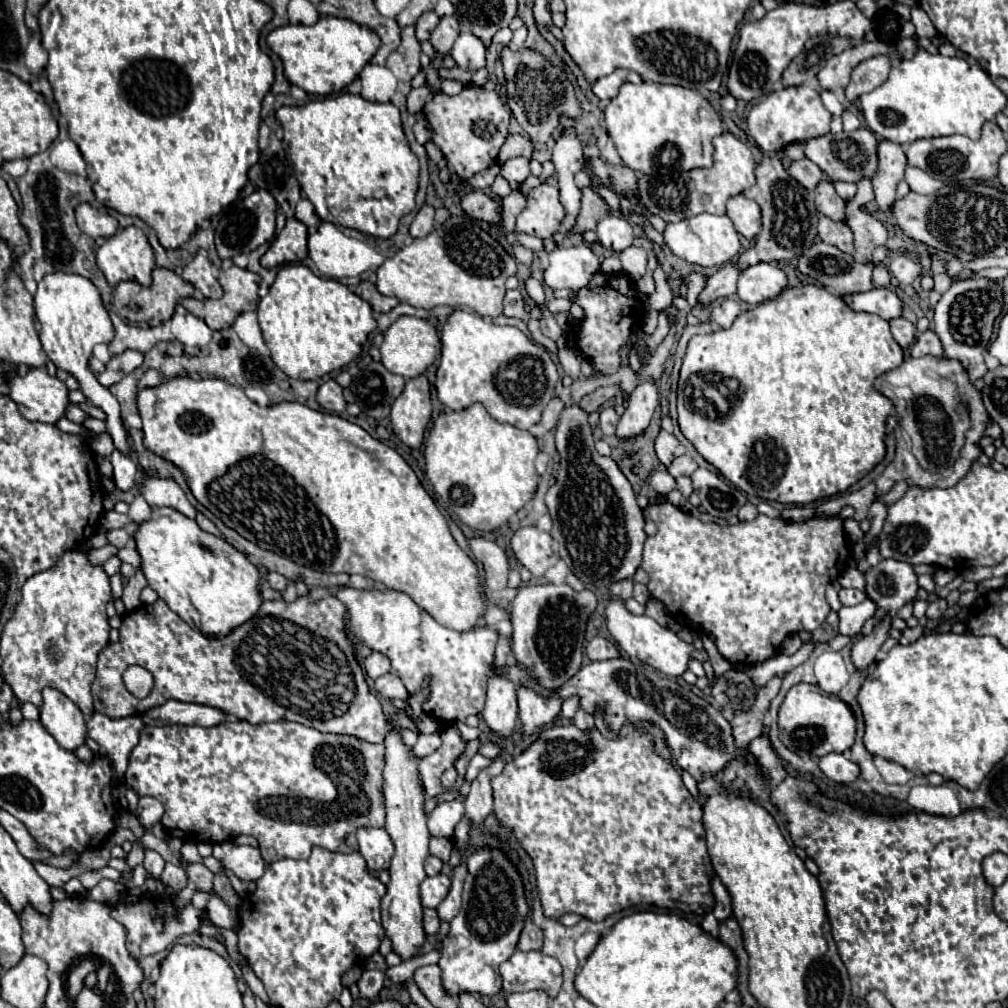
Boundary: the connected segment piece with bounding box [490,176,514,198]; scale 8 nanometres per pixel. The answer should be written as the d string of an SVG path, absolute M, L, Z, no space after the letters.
M498 176L498 178L494 180L494 184L490 186L490 190L492 190L498 198L506 198L508 194L512 194L512 192L514 192L514 190L510 188L510 184L508 184L502 176Z

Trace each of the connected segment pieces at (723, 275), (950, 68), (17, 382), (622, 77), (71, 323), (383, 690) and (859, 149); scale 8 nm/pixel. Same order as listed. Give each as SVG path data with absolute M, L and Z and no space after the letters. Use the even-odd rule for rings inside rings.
M726 264L716 274L712 274L708 278L704 290L698 296L700 308L708 308L718 298L724 298L724 296L734 294L736 292L736 280L738 280L740 274L742 274L742 270L738 270L734 264Z
M922 48L914 58L896 64L884 84L860 96L866 126L880 138L896 144L952 134L978 140L982 124L1002 112L1004 106L1006 96L984 70L972 68L964 58L928 54Z
M30 368L26 376L14 374L8 380L10 398L18 404L18 410L26 420L56 422L70 406L66 384L54 376L48 376L44 368Z
M618 68L614 70L612 74L604 76L604 78L598 78L592 86L594 94L600 98L600 100L612 100L616 94L618 94L618 88L622 86L622 82L634 82L634 84L640 84L642 78L640 74L632 72L632 70L626 70L626 68Z
M46 274L46 278L42 278L42 282L38 282L38 292L34 294L34 312L42 326L40 342L48 354L48 358L58 368L76 376L84 396L94 406L102 408L108 414L106 426L108 426L108 434L114 440L114 446L120 452L130 454L126 430L120 420L118 400L114 398L114 394L108 388L98 384L96 376L88 368L88 358L92 356L92 348L100 342L108 344L114 338L114 328L112 328L110 316L104 310L104 304L102 304L102 298L100 298L100 292L96 290L96 286L88 278L82 278L80 274Z
M384 674L380 678L376 678L376 690L388 698L408 698L408 690L402 684L400 678L396 678L394 674Z
M862 128L854 132L840 132L840 134L824 134L818 138L808 140L806 144L806 158L810 158L832 182L860 182L862 178L874 178L878 170L878 140L876 136ZM838 140L854 140L854 142L838 142Z

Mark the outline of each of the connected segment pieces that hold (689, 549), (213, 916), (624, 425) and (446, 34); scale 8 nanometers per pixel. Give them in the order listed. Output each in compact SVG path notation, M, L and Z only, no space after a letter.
M658 496L658 500L654 504L648 504L648 508L644 508L644 514L646 514L646 520L654 520L658 524L658 532L656 536L650 536L644 544L644 558L642 558L642 568L644 572L648 574L648 590L654 598L662 600L670 612L670 616L680 622L682 626L688 626L692 630L698 630L698 632L706 632L706 634L712 634L716 638L716 646L718 646L718 652L730 660L730 662L764 662L768 660L770 656L774 656L780 646L782 646L782 640L788 636L788 634L794 634L794 632L800 632L800 630L816 630L828 616L830 612L830 606L824 598L824 590L828 586L828 582L836 580L840 576L840 570L846 568L846 562L848 562L848 556L850 556L850 550L848 550L848 540L844 536L844 530L842 530L842 518L840 516L834 516L834 518L810 518L806 522L788 522L788 520L782 520L782 518L768 518L764 514L760 514L756 520L752 522L740 522L736 526L718 526L714 522L702 522L690 514L686 514L684 510L672 506L664 496Z
M210 896L206 908L208 908L208 916L210 916L210 922L212 922L212 924L216 924L216 926L224 926L224 928L230 928L230 926L234 924L236 914L234 914L234 912L232 912L220 898Z
M640 382L632 394L626 412L620 418L616 434L620 438L638 436L650 424L650 418L658 406L658 390L654 382Z
M444 16L444 18L440 18L438 26L434 28L430 42L432 42L432 46L434 46L440 54L448 54L448 52L452 50L454 40L458 38L458 34L460 34L460 24L458 24L458 20L456 20L454 16Z

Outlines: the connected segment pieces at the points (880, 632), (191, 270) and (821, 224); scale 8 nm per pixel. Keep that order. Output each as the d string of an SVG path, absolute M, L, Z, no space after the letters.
M882 624L870 636L864 636L860 642L852 644L850 660L858 672L864 672L876 660L876 652L880 650L882 642L888 638L888 630L890 630L890 626Z
M198 250L194 260L184 268L182 278L186 282L190 282L196 290L200 290L206 298L222 298L222 286L218 284L218 280L212 276L212 264L208 260L206 250Z
M820 214L820 218L818 218L818 236L820 236L822 242L832 244L832 246L840 248L842 252L854 254L854 236L852 236L852 230L846 224L846 220L834 222L834 220Z

